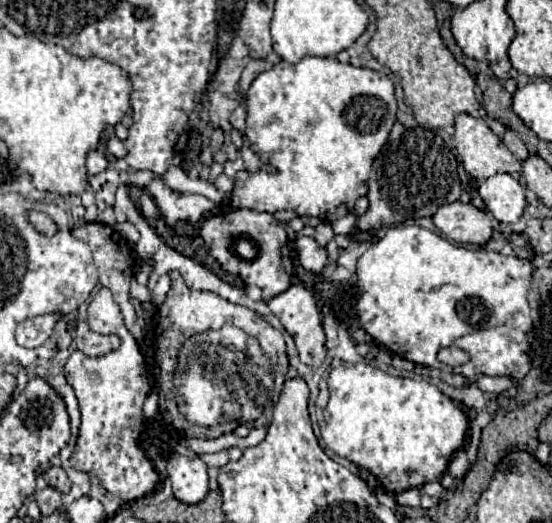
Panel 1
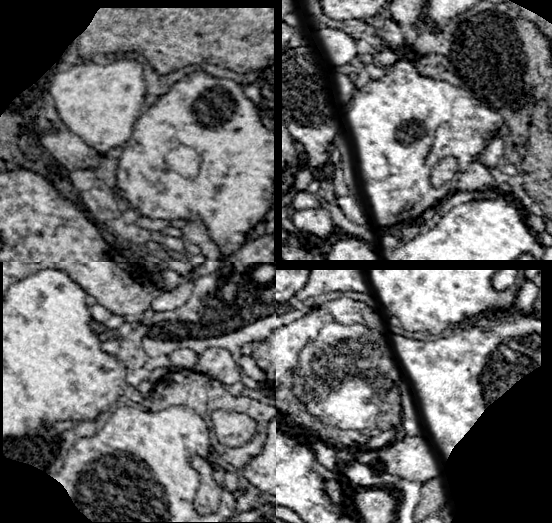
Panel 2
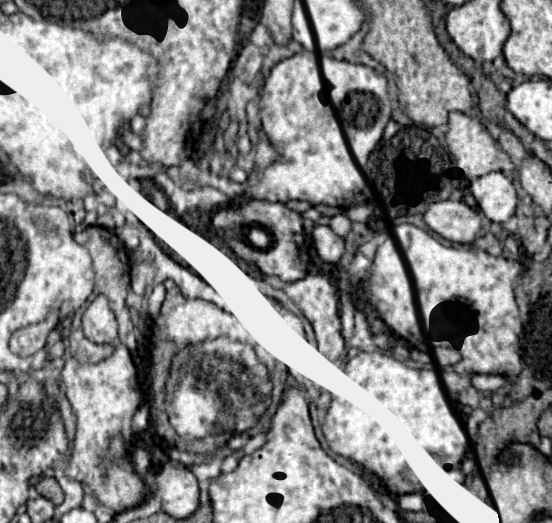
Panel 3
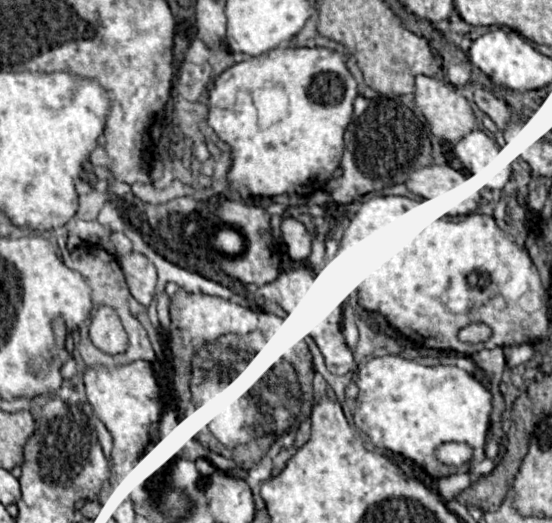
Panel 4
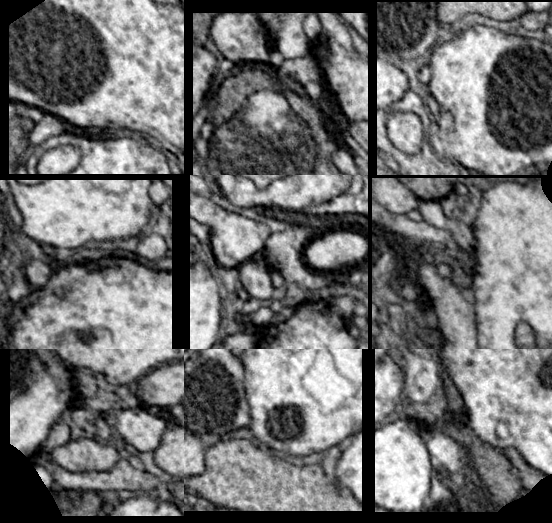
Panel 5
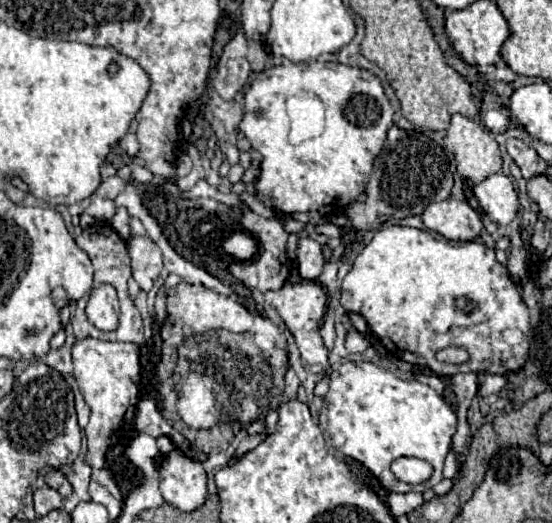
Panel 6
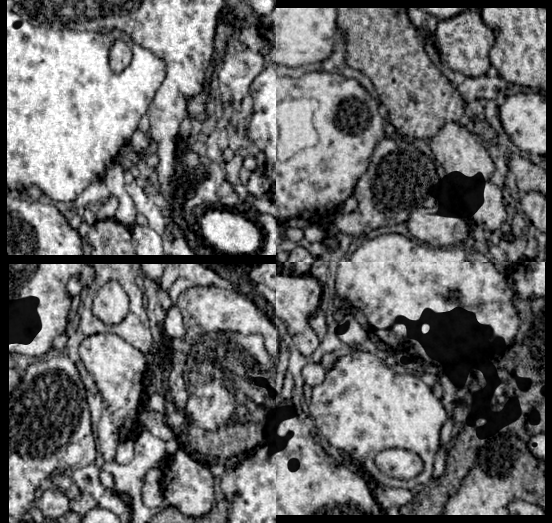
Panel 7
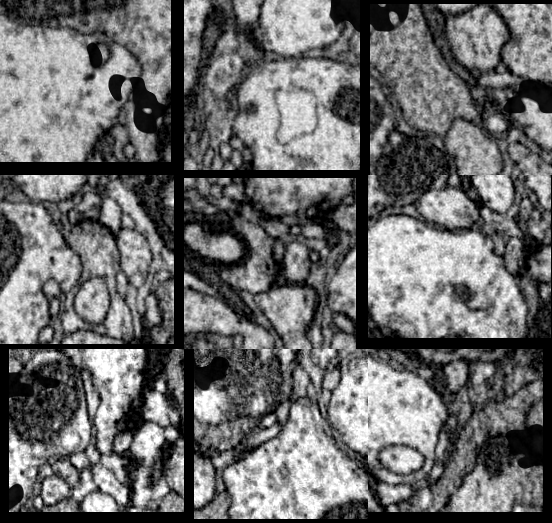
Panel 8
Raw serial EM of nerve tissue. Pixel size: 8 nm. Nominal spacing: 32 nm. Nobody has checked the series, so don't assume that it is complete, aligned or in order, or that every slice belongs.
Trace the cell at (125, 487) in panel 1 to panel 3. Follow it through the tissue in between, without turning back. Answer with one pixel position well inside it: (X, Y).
(104, 397)

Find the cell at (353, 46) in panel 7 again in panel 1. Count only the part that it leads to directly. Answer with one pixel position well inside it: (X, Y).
(408, 42)

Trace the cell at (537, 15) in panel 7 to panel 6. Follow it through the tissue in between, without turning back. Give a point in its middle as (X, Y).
(546, 42)

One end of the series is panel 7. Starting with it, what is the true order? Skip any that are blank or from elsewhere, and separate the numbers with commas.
7, 5, 8, 6, 4, 2, 3, 1

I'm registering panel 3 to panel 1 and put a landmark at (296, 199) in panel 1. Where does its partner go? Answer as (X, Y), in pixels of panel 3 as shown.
(311, 189)

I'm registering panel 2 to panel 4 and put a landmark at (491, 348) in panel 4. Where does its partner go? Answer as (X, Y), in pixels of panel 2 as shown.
(466, 169)

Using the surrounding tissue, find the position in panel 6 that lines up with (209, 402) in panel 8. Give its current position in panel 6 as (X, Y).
(200, 407)

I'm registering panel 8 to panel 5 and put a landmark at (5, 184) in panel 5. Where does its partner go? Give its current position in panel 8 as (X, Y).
(435, 464)

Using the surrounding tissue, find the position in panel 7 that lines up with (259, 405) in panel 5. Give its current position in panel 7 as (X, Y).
(364, 146)

